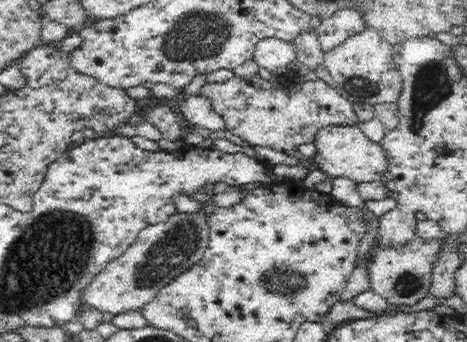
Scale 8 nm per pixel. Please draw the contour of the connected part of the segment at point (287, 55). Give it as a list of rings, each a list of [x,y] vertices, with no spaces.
[[[268,38],[256,46],[253,62],[273,74],[279,68],[287,68],[296,62],[296,51],[291,43]]]

